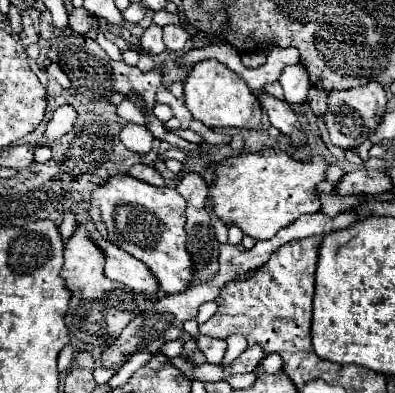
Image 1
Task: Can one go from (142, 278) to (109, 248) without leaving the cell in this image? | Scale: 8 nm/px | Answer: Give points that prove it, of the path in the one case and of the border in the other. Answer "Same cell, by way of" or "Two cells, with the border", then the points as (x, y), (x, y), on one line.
Same cell, by way of (127, 265)

